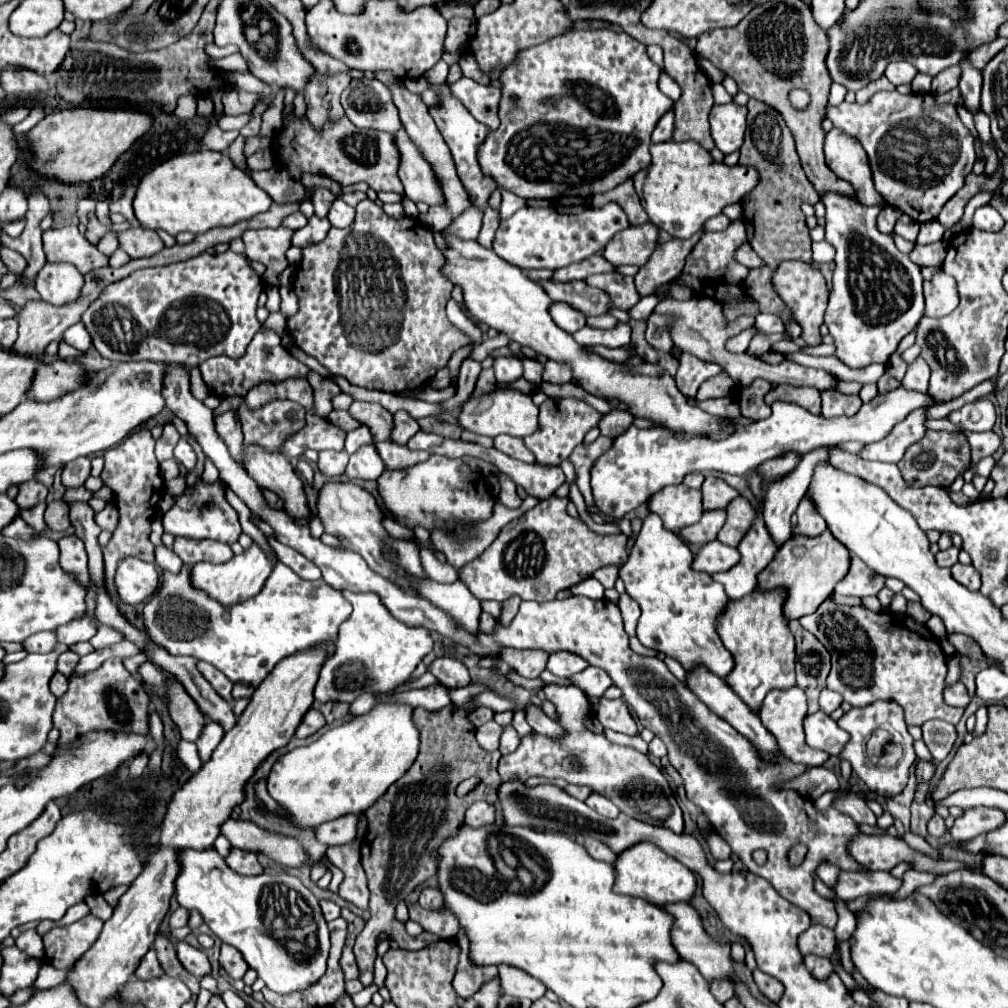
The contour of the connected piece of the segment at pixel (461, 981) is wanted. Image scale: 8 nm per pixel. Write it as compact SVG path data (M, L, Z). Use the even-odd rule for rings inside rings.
M462 931L458 933L456 941L460 945L460 963L458 963L458 971L456 971L456 977L454 977L454 989L456 989L458 995L470 997L486 981L498 977L498 969L496 967L476 967L476 965L470 963L470 959L468 959L468 939Z

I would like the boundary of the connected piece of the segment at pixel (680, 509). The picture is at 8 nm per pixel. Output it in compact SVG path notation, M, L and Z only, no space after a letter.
M668 485L646 501L648 513L656 513L668 531L678 533L702 517L702 493L686 485Z

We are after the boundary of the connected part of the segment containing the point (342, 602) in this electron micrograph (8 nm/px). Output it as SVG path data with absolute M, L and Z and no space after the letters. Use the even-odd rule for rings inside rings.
M282 563L274 567L272 575L266 579L262 591L256 597L228 607L218 605L218 601L212 601L200 589L194 589L194 585L190 585L190 565L182 565L180 573L162 571L158 593L154 593L154 597L150 597L150 601L144 605L142 619L152 643L162 645L162 649L166 649L170 655L196 657L220 669L230 681L246 681L258 687L280 659L300 649L326 645L328 651L334 651L334 637L338 635L338 627L350 617L350 613L352 605L342 597L340 591L332 589L322 579L304 581Z

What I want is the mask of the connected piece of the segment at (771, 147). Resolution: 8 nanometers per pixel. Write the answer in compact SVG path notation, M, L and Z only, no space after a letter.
M750 99L748 101L748 129L746 129L746 141L742 145L742 161L740 165L750 165L758 169L758 185L742 197L742 219L746 225L746 237L752 249L766 261L766 267L752 269L746 279L746 291L758 301L762 313L774 313L784 323L794 321L790 309L780 301L778 293L774 293L772 285L772 273L778 263L786 259L796 259L804 263L812 263L812 251L810 251L810 229L806 225L806 215L800 211L802 203L818 203L820 197L816 189L810 185L800 159L796 155L794 137L790 129L786 127L784 119L770 109L768 105Z

